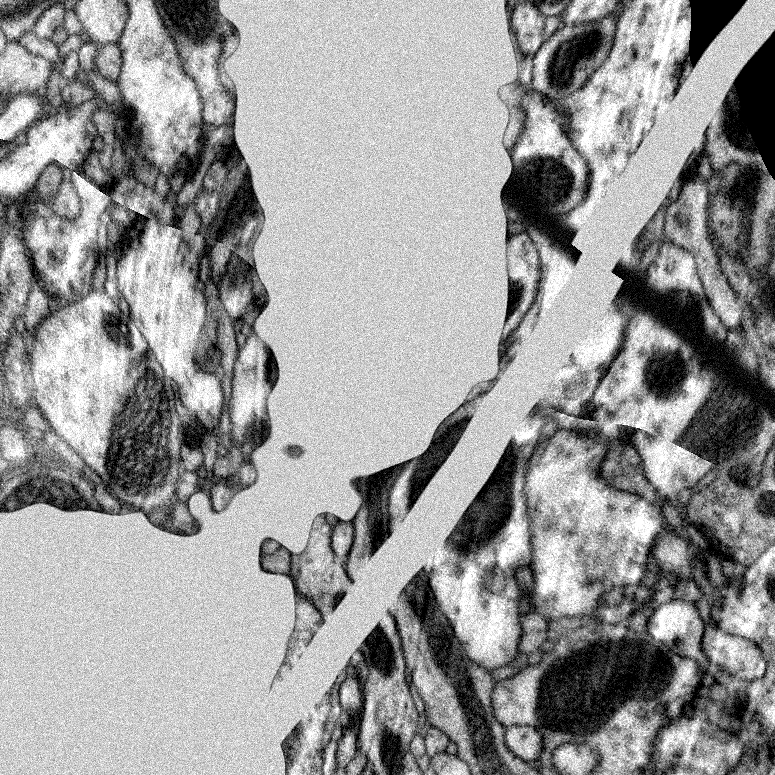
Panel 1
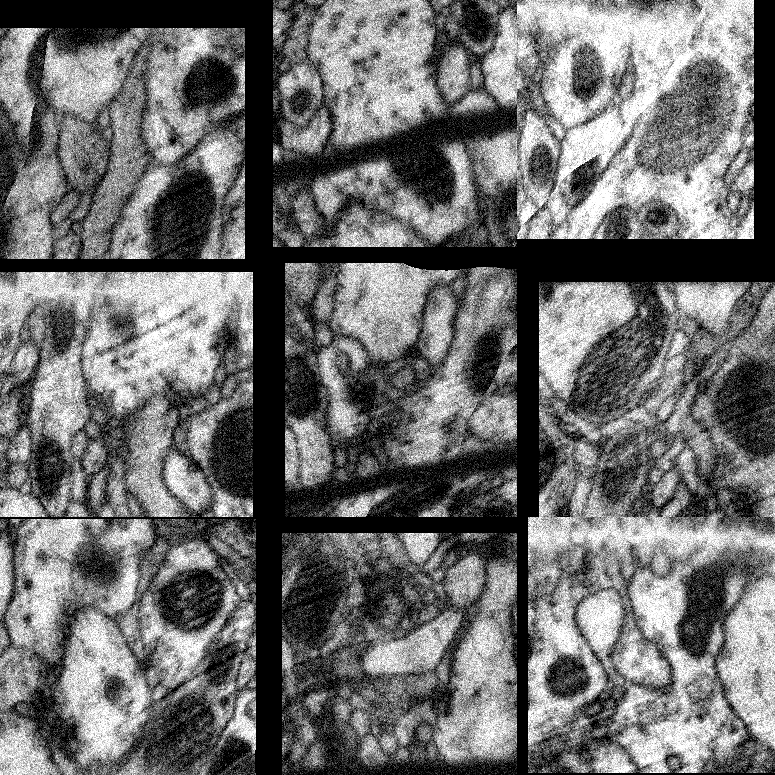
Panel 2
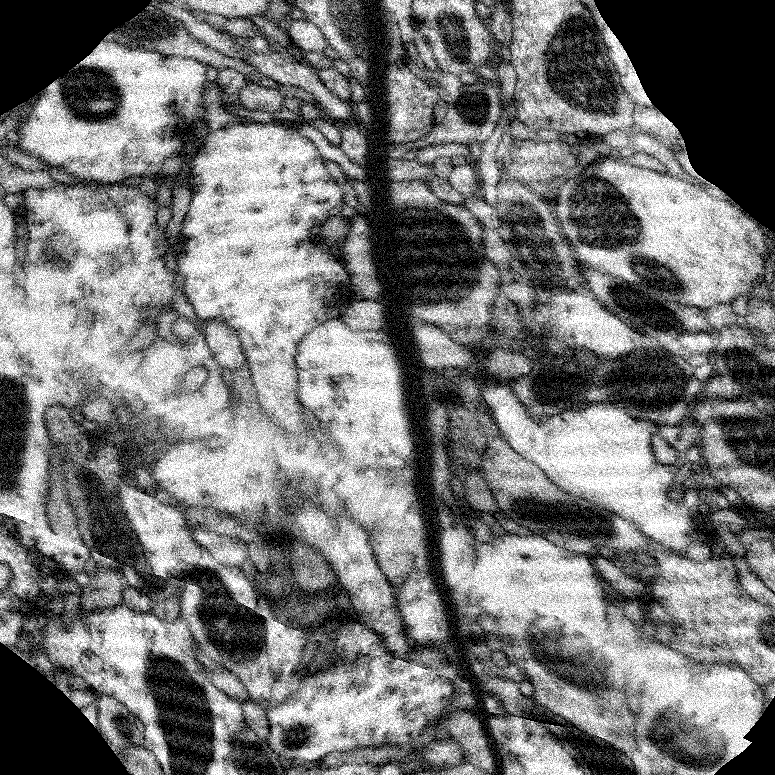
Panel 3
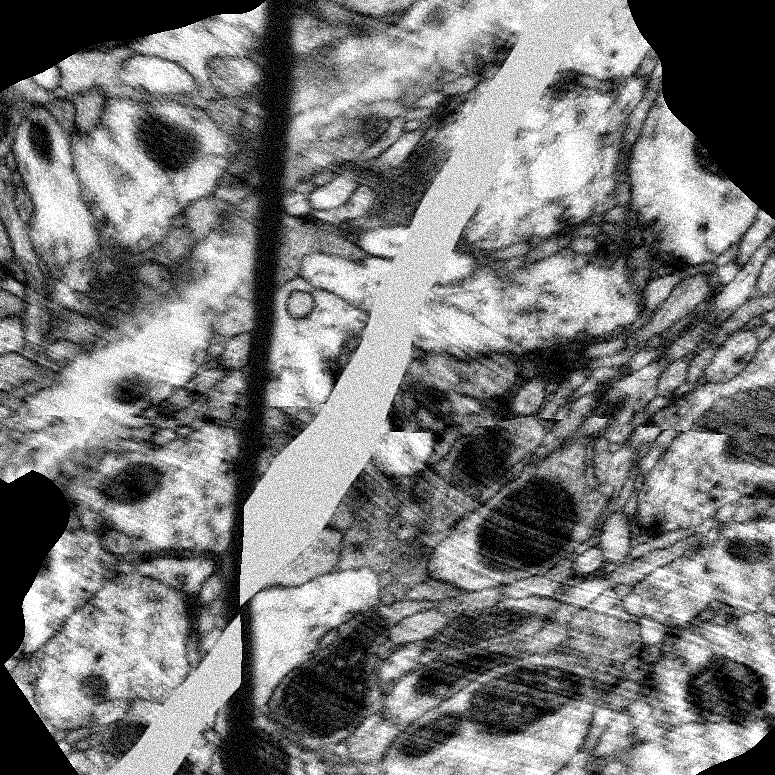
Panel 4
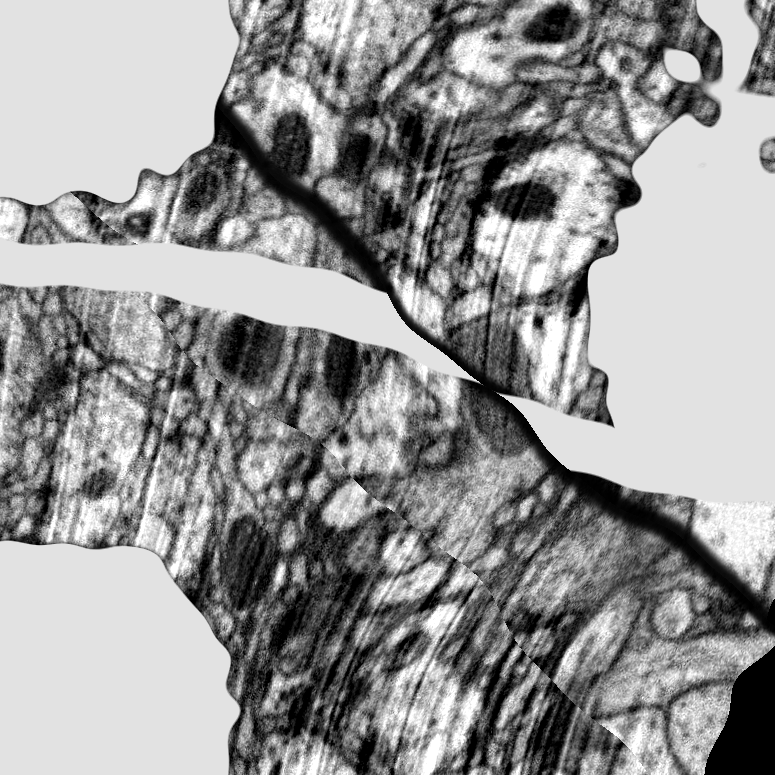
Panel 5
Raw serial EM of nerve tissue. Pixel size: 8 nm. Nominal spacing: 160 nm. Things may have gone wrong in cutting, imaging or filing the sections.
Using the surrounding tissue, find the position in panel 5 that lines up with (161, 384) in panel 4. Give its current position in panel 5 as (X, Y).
(511, 205)

